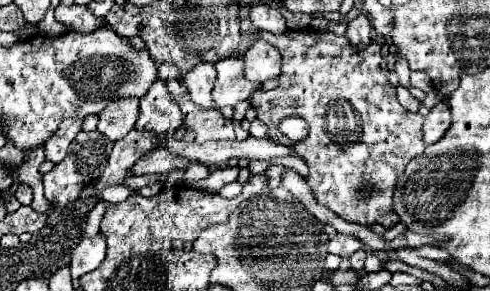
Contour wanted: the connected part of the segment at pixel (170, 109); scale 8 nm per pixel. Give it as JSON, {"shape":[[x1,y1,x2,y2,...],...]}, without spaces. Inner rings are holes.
{"shape":[[156,80,150,92,140,100,140,116,136,122,138,130,152,130,160,138,172,138,182,124,182,112,170,98,164,80]]}

